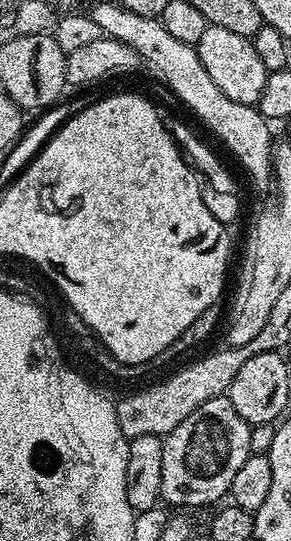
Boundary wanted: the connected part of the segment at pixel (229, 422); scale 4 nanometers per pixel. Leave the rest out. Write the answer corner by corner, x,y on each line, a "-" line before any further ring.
229,395
214,397
196,407
162,441
164,463
160,473
161,499
167,500
167,505
175,504
178,510
202,508
205,504
217,505
229,493
232,478
236,478
240,466
244,466
252,454
250,430
251,425
246,424
240,414
236,414
236,406
232,406

